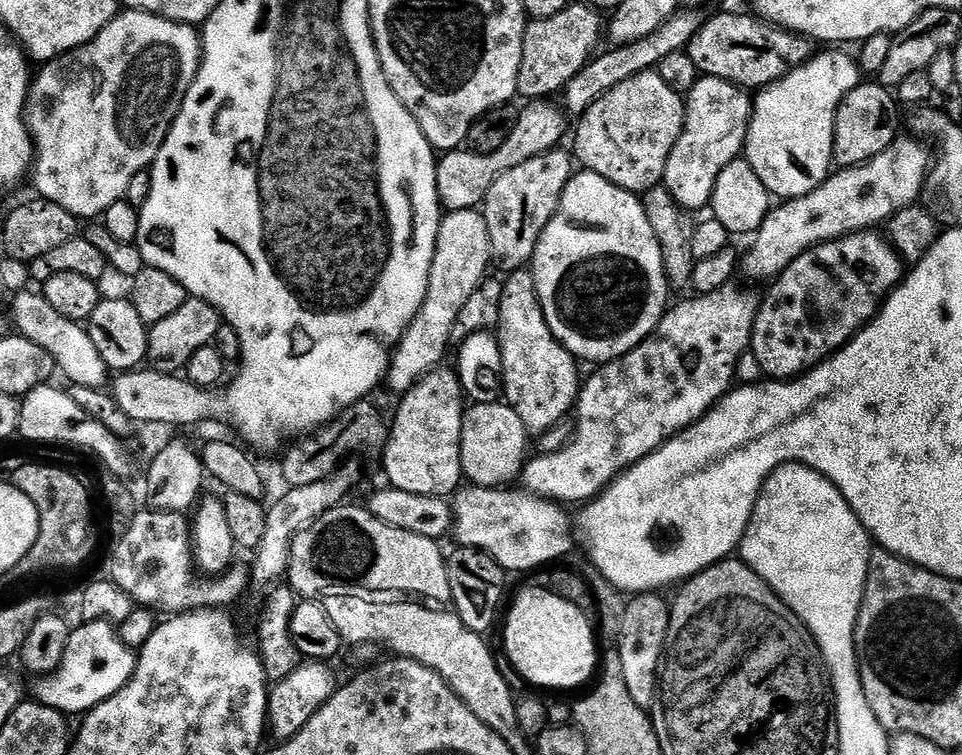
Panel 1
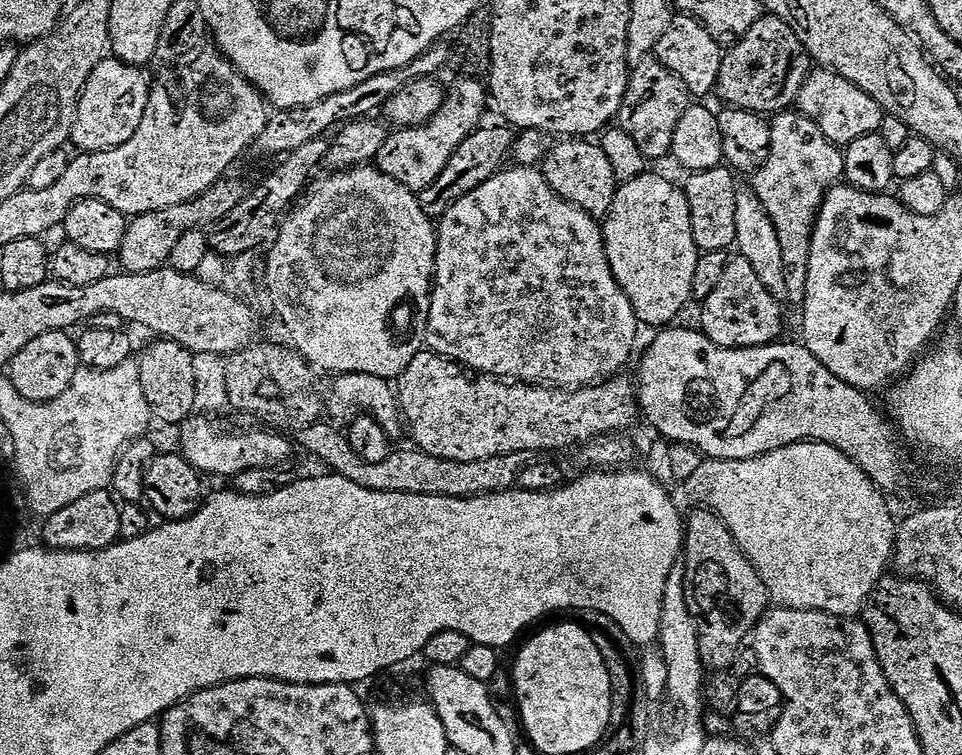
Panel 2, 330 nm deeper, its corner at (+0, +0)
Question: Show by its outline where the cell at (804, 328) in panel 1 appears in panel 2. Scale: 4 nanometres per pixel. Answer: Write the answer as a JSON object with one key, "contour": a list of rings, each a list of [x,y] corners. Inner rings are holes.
{"contour":[[[741,266],[737,272],[724,272],[716,289],[704,300],[704,313],[700,316],[699,327],[712,343],[720,348],[761,348],[775,344],[781,339],[780,331],[784,328],[784,316],[776,305],[773,293],[764,287],[762,281],[747,267]]]}

